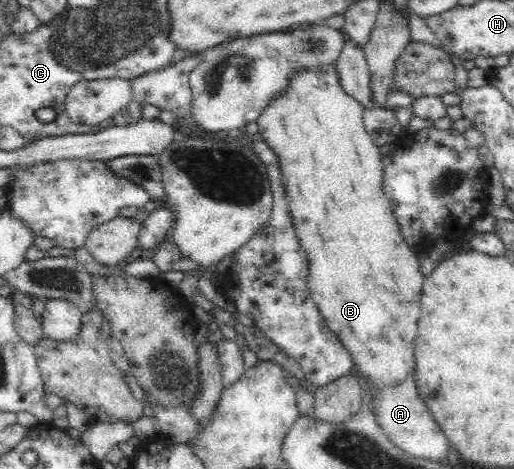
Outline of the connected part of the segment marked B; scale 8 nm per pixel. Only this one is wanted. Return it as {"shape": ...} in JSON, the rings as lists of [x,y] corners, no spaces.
{"shape":[[[335,63],[330,65],[321,65],[316,69],[303,69],[291,78],[291,84],[287,88],[285,94],[281,94],[279,98],[273,99],[273,102],[261,112],[261,118],[257,120],[258,133],[257,137],[262,139],[269,147],[277,153],[279,158],[282,181],[285,185],[286,199],[289,211],[291,212],[292,222],[295,228],[296,237],[299,245],[305,251],[307,260],[309,261],[309,274],[307,276],[307,286],[310,295],[319,312],[325,319],[325,324],[329,330],[339,337],[341,344],[352,357],[352,372],[357,376],[359,387],[367,385],[371,393],[371,408],[378,403],[376,392],[394,387],[398,382],[405,380],[407,376],[413,376],[415,370],[415,356],[413,356],[413,348],[415,348],[415,336],[417,336],[417,320],[419,320],[419,298],[421,298],[421,286],[423,286],[423,274],[419,272],[419,261],[417,254],[413,251],[410,244],[402,235],[399,224],[390,207],[389,199],[383,192],[384,170],[382,156],[377,147],[370,138],[367,129],[365,129],[363,121],[364,107],[348,96],[340,86],[339,76]]]}

